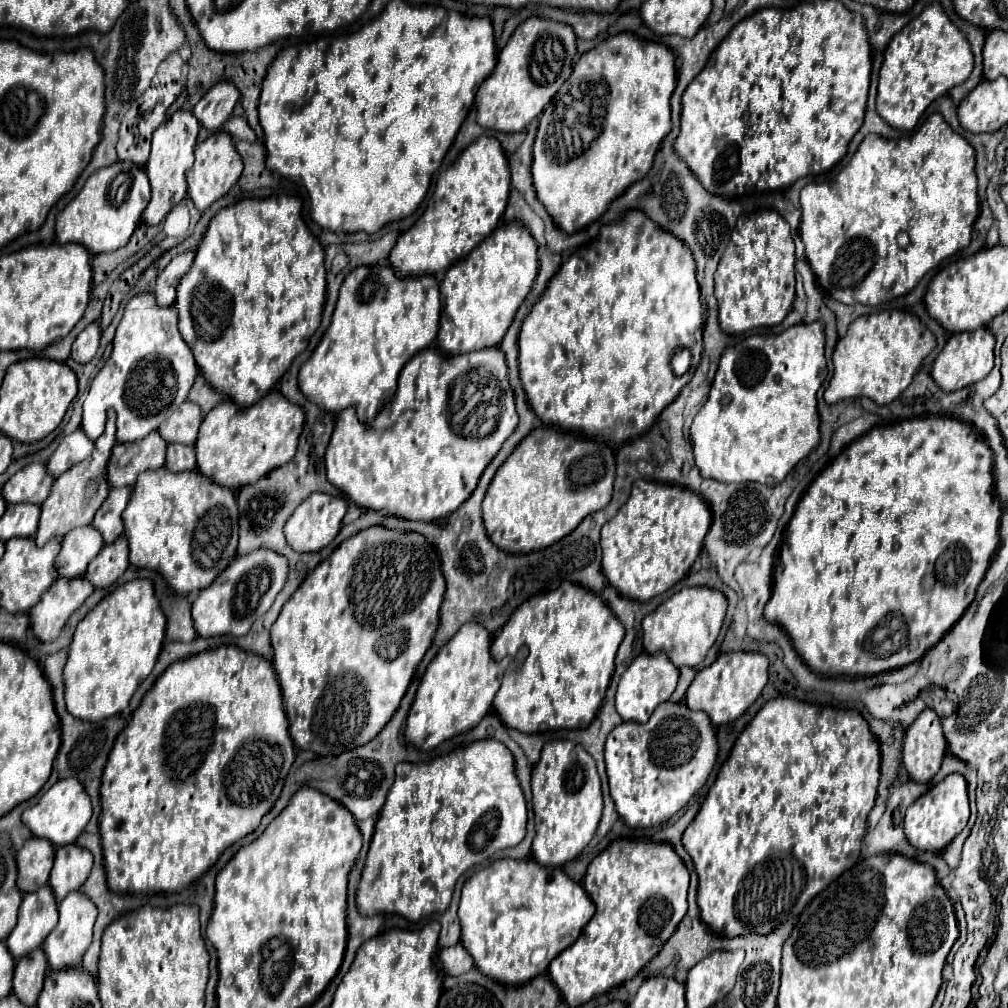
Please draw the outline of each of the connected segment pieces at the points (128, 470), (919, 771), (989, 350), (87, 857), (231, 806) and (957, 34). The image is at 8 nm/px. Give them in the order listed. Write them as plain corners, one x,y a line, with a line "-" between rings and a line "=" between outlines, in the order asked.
155,430
141,442
115,444
107,464
107,478
111,486
133,486
137,476
145,470
157,470
165,464
167,442
=
923,710
907,728
903,740
903,766
915,782
929,782
941,768
947,740
933,710
=
989,328
953,334
947,340
945,348
939,352
937,360
933,362
933,370
931,370
933,380
945,392
955,392
965,386
971,386
973,382
983,380
993,370
993,346
995,346
995,338
=
69,844
57,848
55,854
55,866
49,878
49,886
53,888
53,894
57,902
61,902
69,892
79,890
93,866
93,854
85,850
83,846
=
219,646
213,650
205,650
193,654
185,660
173,662
153,684
153,688
143,696
141,706
133,712
131,722
125,730
117,736
117,742
109,754
109,762
105,764
103,778
101,778
101,846
105,856
107,868
107,882
113,892
133,892
133,894
147,894
147,892
181,892
201,874
205,874
221,856
225,848
241,840
243,836
251,834
261,818
273,808
275,800
281,794
285,776
295,760
293,740
289,738
289,724
283,710
281,688
275,676
275,670
269,660
259,654
249,654
235,646
=
939,2
923,8
901,32
897,32
887,50
879,76
877,112
899,130
913,130
925,108
953,86
965,82
973,70
973,52
963,32
949,20

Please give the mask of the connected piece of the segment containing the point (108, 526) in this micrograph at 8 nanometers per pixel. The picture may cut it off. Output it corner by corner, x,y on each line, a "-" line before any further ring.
111,488
109,498
97,510
93,518
93,526
103,534
105,544
111,544
123,534
123,510
127,508
131,498
131,488

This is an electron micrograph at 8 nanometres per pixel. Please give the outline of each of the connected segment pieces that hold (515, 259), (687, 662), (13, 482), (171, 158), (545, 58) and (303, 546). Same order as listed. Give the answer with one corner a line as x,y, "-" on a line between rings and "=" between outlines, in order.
521,220
501,224
469,258
453,264
441,282
441,320
437,342
449,354
469,354
485,346
497,346
511,326
515,312
527,298
539,272
537,242
=
687,586
643,618
643,646
649,654
663,650
677,666
697,666
715,644
727,612
727,596
715,588
=
33,462
21,468
17,474
13,474
1,492
9,504
19,504
19,502
41,504
49,496
53,480
55,478
47,472
45,464
=
177,110
175,114
171,114
171,118
165,124
161,124
153,132
151,156
149,156
149,162
145,164
145,172
147,172
149,182
151,182
151,202
143,212
145,224
149,224
149,226
161,224
163,218
167,216
167,212
175,204
179,204
183,200
183,196
187,194
185,172
193,164
193,148
197,142
199,128
201,128
201,124
197,122
197,118
193,116
191,110
=
539,16
521,22
507,46
501,50
497,68
477,92
477,124
499,132
521,132
537,114
543,112
561,84
571,76
575,54
575,32
569,24
=
319,492
311,494
305,502
301,502
301,506
297,506
289,522
285,524
285,538
289,546
297,552
317,552
325,548
341,530
341,522
347,514
347,508
349,508
349,502
341,496
329,496
329,494
319,494

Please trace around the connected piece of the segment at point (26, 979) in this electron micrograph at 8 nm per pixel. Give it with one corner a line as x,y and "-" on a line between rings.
37,948
17,960
15,978
13,978
13,992
17,994
17,998
21,998
23,1004
27,1004
27,1006
37,1004
47,968
49,968
47,958
41,948

